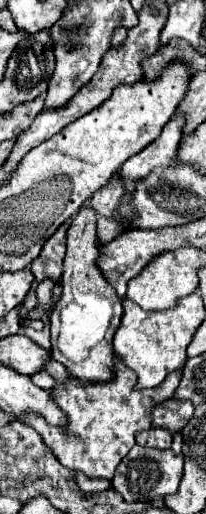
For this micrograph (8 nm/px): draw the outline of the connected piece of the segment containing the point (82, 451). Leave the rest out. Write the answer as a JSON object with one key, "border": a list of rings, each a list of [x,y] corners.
{"border":[[[115,358],[115,378],[111,382],[81,386],[75,378],[69,376],[65,386],[53,388],[51,392],[53,400],[69,418],[65,430],[47,426],[41,416],[25,414],[21,422],[29,424],[41,434],[43,442],[51,448],[51,452],[57,456],[57,460],[63,466],[75,472],[83,472],[89,478],[111,480],[123,456],[127,456],[127,452],[135,446],[135,434],[151,428],[151,408],[171,398],[175,388],[179,386],[179,380],[181,380],[181,372],[171,372],[171,376],[167,376],[167,380],[159,384],[159,388],[135,390],[137,384],[135,372],[127,368],[119,358]]]}

